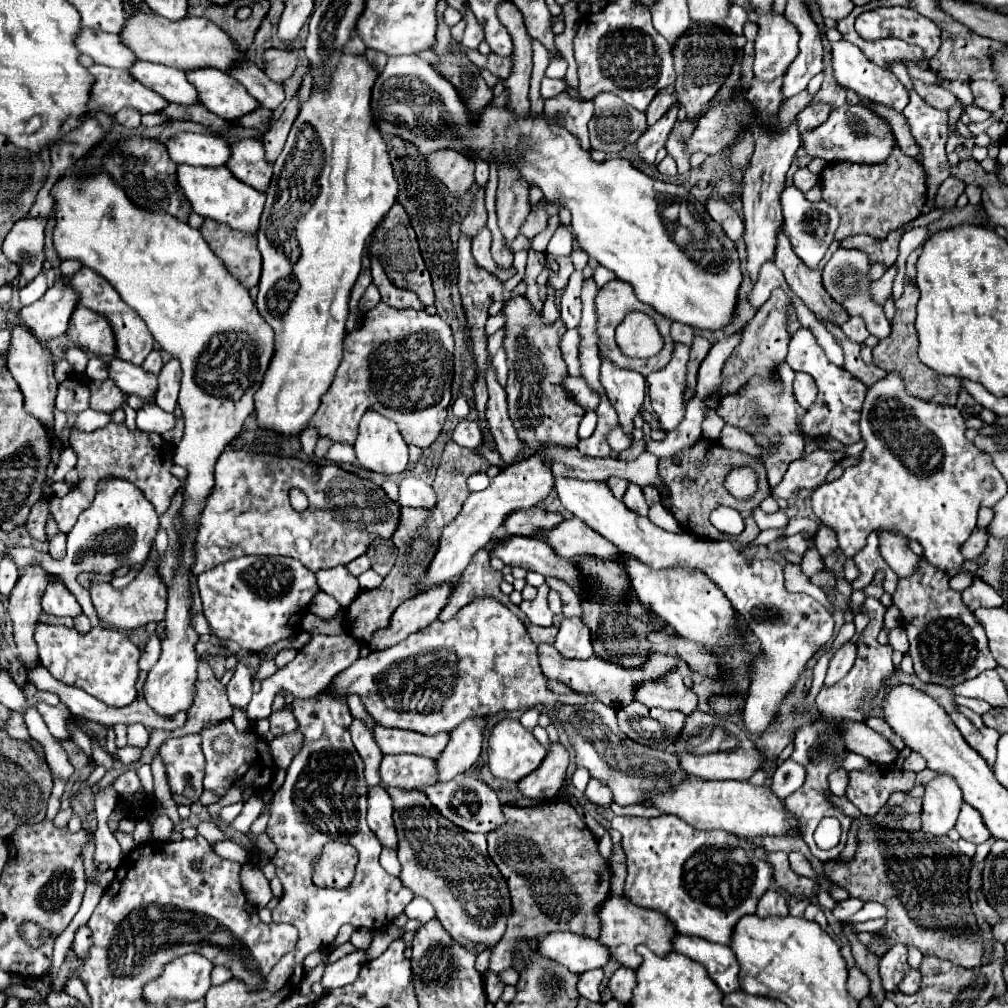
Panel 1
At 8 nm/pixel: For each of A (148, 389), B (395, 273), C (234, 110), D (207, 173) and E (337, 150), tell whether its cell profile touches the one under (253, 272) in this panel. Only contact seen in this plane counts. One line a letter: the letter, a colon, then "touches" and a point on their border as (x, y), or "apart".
A: apart
B: apart
C: apart
D: touches (228, 225)
E: touches (260, 257)

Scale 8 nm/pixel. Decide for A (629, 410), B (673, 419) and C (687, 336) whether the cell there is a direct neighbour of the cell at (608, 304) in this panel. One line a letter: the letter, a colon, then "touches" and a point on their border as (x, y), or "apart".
A: touches (616, 363)
B: touches (670, 359)
C: touches (670, 332)

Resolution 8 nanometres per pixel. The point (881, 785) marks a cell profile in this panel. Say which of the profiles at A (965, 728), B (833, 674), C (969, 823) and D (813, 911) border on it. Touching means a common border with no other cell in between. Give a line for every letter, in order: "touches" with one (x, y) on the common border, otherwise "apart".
A: apart
B: apart
C: apart
D: apart

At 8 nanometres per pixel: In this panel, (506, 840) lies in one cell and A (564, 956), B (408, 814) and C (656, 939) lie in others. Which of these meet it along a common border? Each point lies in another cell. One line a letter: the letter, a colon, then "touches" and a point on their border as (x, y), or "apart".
A: touches (567, 931)
B: touches (506, 884)
C: touches (596, 917)

